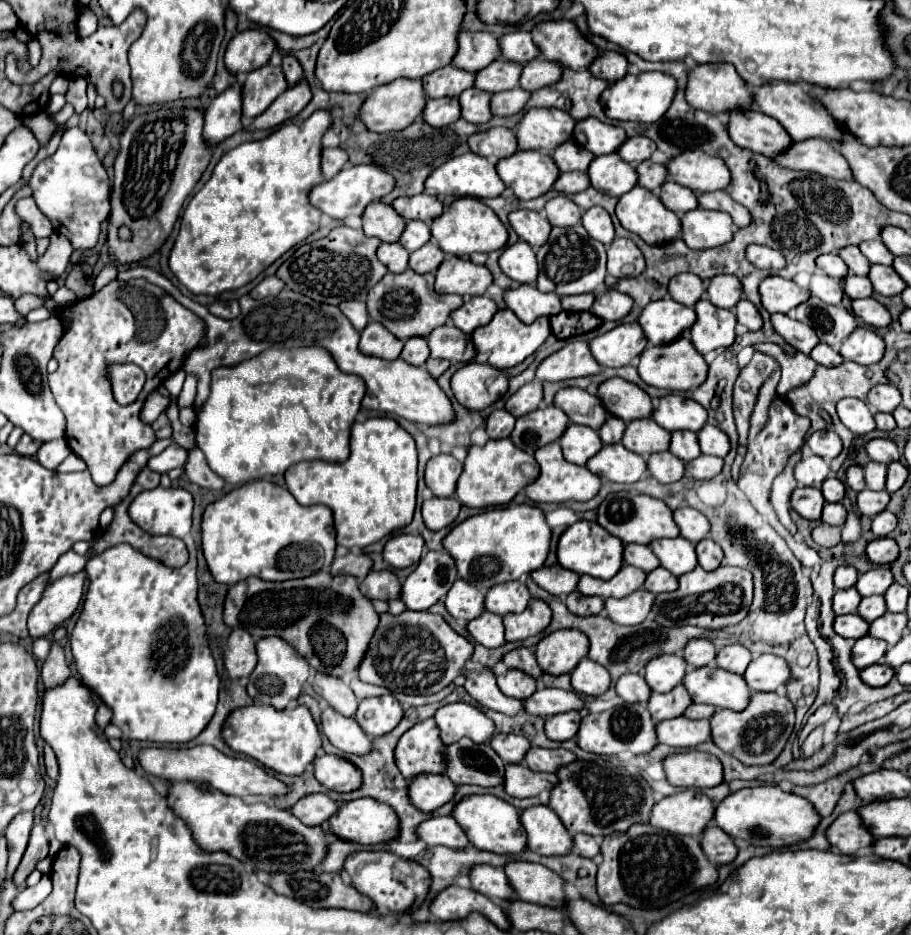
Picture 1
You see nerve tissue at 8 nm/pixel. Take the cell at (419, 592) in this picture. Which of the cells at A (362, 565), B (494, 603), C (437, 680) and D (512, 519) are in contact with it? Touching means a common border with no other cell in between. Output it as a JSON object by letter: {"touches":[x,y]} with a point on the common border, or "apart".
{"A":"apart","B":"apart","C":{"touches":[416,610]},"D":{"touches":[453,560]}}

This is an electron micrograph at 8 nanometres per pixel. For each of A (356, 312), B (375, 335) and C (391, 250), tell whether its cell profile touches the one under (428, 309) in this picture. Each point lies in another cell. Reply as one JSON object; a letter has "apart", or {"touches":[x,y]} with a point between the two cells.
{"A":{"touches":[367,311]},"B":{"touches":[387,329]},"C":{"touches":[398,272]}}

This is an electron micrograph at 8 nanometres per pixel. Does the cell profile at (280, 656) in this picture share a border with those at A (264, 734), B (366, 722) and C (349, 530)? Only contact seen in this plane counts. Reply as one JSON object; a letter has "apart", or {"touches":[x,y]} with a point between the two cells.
{"A":{"touches":[272,705]},"B":"apart","C":"apart"}

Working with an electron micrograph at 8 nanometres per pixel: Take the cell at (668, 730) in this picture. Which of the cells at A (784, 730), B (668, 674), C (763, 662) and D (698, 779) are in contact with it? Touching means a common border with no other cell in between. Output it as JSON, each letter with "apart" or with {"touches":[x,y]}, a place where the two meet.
{"A":{"touches":[709,729]},"B":"apart","C":"apart","D":{"touches":[687,748]}}

